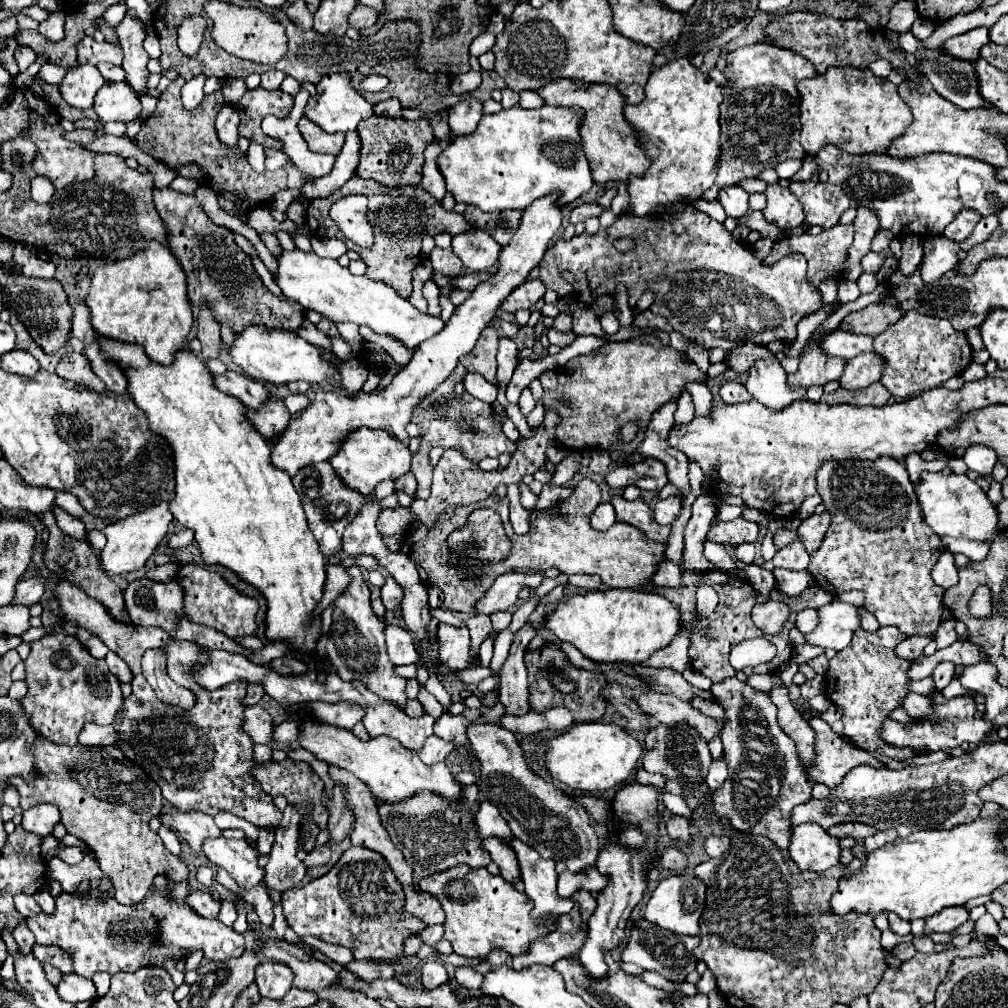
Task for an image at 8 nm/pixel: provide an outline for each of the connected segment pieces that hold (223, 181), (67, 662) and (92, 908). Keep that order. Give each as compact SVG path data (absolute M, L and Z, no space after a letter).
M178 77L178 81L172 81L168 89L162 93L158 99L158 107L154 109L152 117L142 123L142 129L136 137L136 145L152 155L156 161L168 165L170 169L178 169L186 163L198 163L204 173L208 173L208 185L214 189L216 195L226 195L230 199L238 201L236 213L246 215L250 209L270 201L278 191L286 189L286 171L266 171L264 175L256 173L246 155L238 151L238 147L226 147L220 143L216 129L214 129L214 119L220 111L220 107L226 105L222 89L218 89L212 95L206 95L202 103L196 109L184 109L180 101L180 89L184 85L184 79Z
M62 627L32 643L26 663L28 693L22 707L36 733L60 745L72 745L76 719L94 719L98 725L112 725L122 707L120 681L108 671L104 659L92 657L76 635L66 635Z
M60 893L56 897L56 911L52 915L40 913L36 917L30 917L26 923L36 937L36 943L58 945L66 953L70 953L74 959L76 975L82 975L86 979L92 979L96 971L136 971L151 961L151 965L164 967L170 973L176 987L184 983L184 973L176 969L178 959L156 959L148 956L148 949L158 941L156 915L148 915L144 909L136 909L132 905L120 905L114 897L108 897L106 903L102 903L102 895L84 899L78 893Z

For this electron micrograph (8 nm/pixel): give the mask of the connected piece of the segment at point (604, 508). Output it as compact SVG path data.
M600 503L592 515L592 527L596 531L606 531L616 523L616 513L610 503Z

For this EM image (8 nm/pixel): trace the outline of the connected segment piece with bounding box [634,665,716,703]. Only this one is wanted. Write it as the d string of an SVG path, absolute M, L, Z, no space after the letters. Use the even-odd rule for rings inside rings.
M634 665L634 669L640 675L648 675L650 681L646 685L654 687L654 691L658 691L658 693L674 695L674 697L678 697L686 703L690 703L696 697L716 703L716 699L712 699L712 691L702 691L698 687L692 687L680 673L676 673L672 669L648 669L648 667L642 667L642 665Z

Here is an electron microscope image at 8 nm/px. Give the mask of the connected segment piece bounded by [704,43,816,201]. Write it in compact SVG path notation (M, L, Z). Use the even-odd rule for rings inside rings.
M756 43L756 45L748 45L748 47L740 47L740 49L736 49L736 51L730 51L730 53L726 55L726 61L728 61L728 65L726 65L726 69L724 69L724 75L726 75L728 83L722 87L722 91L724 91L724 101L722 101L722 105L720 105L722 155L720 155L720 163L718 163L718 177L716 177L716 181L714 181L714 185L712 185L708 191L704 191L704 199L708 199L708 201L714 201L714 199L718 197L718 191L720 191L722 187L726 187L726 185L736 185L740 179L744 179L744 177L756 177L756 175L762 173L764 169L776 167L778 163L782 163L782 161L786 161L786 159L804 159L804 155L806 155L804 149L802 149L802 145L800 145L800 95L796 93L796 81L798 81L798 79L808 79L808 77L814 77L814 75L816 75L816 69L812 67L812 63L808 63L808 59L804 59L804 57L798 55L798 53L792 53L792 51L788 51L788 49L778 49L778 47L768 45L768 43Z

